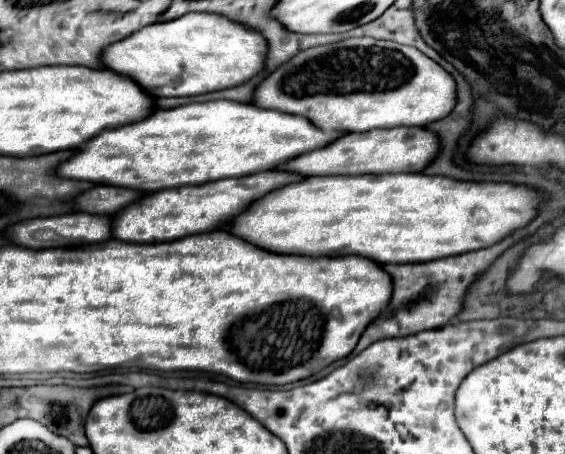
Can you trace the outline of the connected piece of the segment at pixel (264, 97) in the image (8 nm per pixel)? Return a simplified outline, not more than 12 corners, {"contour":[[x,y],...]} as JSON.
{"contour":[[412,46],[292,56],[250,102],[324,130],[428,126],[452,76]]}

